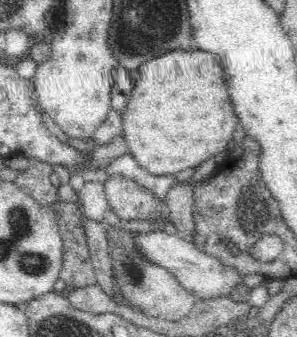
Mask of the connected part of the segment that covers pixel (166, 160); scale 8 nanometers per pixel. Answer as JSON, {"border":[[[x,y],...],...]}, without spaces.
{"border":[[[173,49],[143,63],[122,113],[122,122],[121,134],[127,142],[129,153],[143,169],[153,175],[173,175],[189,169],[197,173],[203,163],[228,149],[233,131],[239,128],[219,56],[201,49]]]}

